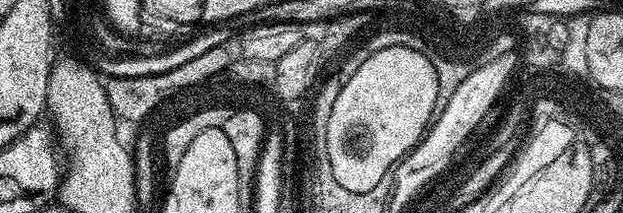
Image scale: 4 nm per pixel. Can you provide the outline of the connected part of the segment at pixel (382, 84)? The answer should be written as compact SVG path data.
M395 45L392 52L365 57L361 71L338 96L336 110L330 112L328 134L322 138L332 156L328 170L337 187L350 194L376 187L383 168L395 165L424 137L428 129L424 118L432 110L432 98L436 98L436 83L418 52L412 54L411 48L401 50Z

